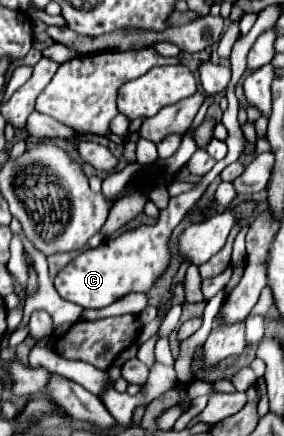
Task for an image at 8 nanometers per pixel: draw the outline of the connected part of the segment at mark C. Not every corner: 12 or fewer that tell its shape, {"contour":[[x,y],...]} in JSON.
{"contour":[[204,187],[172,197],[154,227],[102,241],[54,279],[102,309],[146,293],[168,267],[174,227]]}

